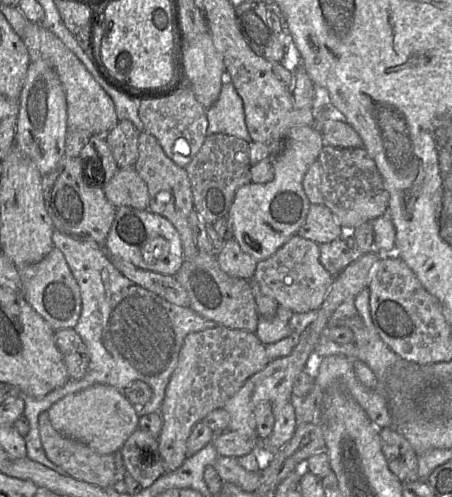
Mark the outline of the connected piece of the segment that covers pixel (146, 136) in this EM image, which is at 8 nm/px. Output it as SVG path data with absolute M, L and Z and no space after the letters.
M147 131L138 139L138 159L134 169L146 183L149 193L148 210L165 217L178 231L183 245L184 259L193 257L198 249L193 239L189 216L194 209L191 182L186 170L178 166L164 152L158 140Z

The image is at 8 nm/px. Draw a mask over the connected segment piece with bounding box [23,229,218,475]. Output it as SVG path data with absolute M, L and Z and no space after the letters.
M59 230L53 232L54 247L60 249L64 254L69 268L75 277L81 292L82 310L78 323L74 330L82 338L90 356L89 368L86 375L80 380L69 380L64 386L57 388L43 397L25 396L24 415L29 422L29 432L24 437L27 450L27 458L39 463L61 475L67 473L46 456L39 434L39 415L56 403L61 398L80 392L93 385L105 384L112 386L124 394L125 389L136 380L147 383L152 389L152 397L138 409L139 416L160 412L167 385L172 373L177 367L179 352L186 336L192 332L215 328L218 324L207 320L194 312L190 307L182 307L173 304L150 290L134 283L125 277L112 263L108 253L102 244L92 240L83 240L72 237Z

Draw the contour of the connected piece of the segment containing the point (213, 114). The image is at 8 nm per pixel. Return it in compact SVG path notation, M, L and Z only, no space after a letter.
M228 74L223 75L223 84L217 101L206 109L207 136L222 133L239 137L247 143L252 139L245 123L243 101Z

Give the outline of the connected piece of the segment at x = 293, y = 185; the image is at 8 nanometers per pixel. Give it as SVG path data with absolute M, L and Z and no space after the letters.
M309 126L295 127L288 133L282 151L271 158L274 178L263 184L251 182L237 190L227 216L232 223L233 238L240 248L256 261L272 256L292 236L297 235L298 229L305 222L311 203L303 190L302 182L309 167L317 161L323 147L323 139L318 129Z

